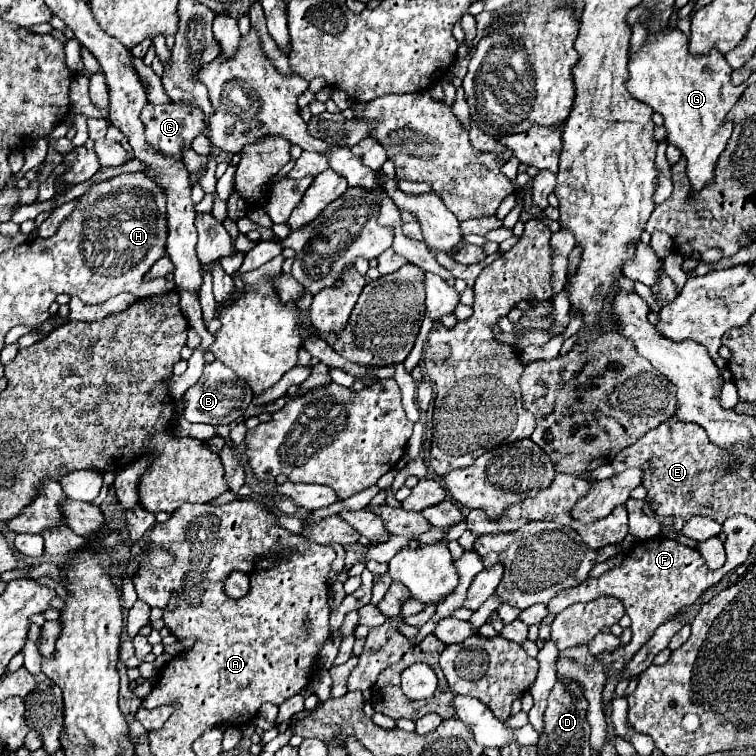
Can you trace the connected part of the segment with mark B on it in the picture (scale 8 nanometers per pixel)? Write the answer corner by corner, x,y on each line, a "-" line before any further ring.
216,360
204,366
200,380
184,394
184,400
186,400
186,408
182,416
188,422
230,424
230,422
236,422
240,416
244,416
248,404
252,402
252,390
242,378
238,378
238,374
234,374
228,366

